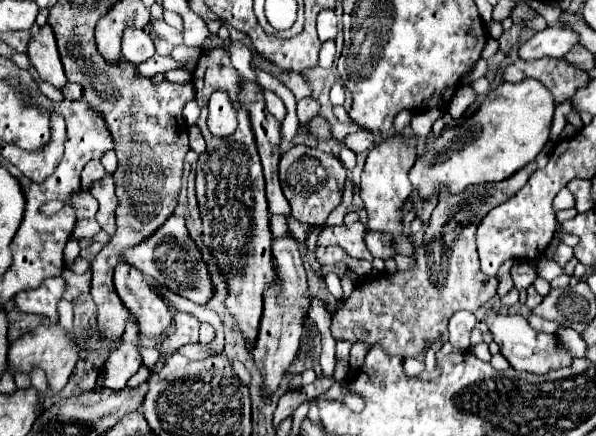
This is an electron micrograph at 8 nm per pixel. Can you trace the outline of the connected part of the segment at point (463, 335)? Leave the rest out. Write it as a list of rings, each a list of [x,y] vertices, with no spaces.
[[[456,312],[450,320],[450,344],[458,350],[470,346],[470,332],[476,324],[474,314],[470,312]]]

